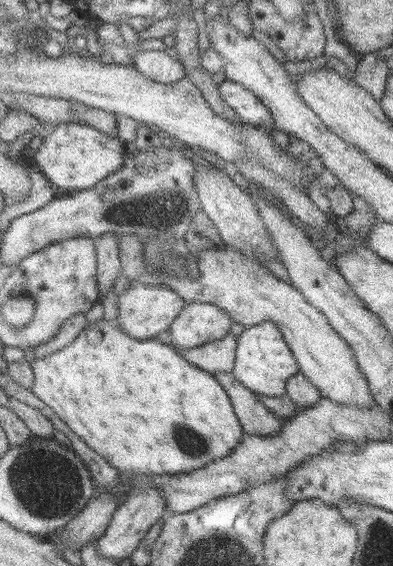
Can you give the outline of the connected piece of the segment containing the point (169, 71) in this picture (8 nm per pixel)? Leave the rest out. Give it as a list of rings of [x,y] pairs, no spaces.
[[[141,50],[135,58],[143,74],[163,84],[177,84],[189,75],[185,64],[165,50]]]

